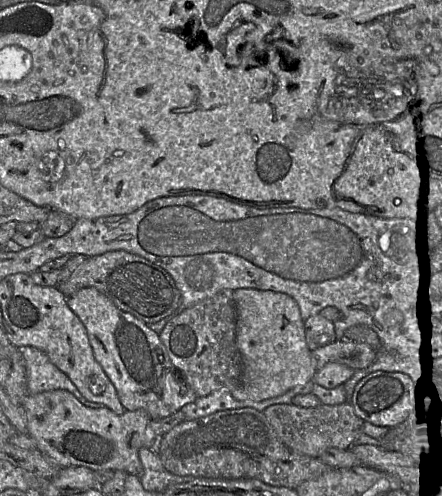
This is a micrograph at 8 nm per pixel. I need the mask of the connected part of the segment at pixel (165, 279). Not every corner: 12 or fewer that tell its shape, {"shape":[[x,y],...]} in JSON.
{"shape":[[124,250],[87,257],[56,287],[94,287],[148,325],[181,293],[166,269]]}

